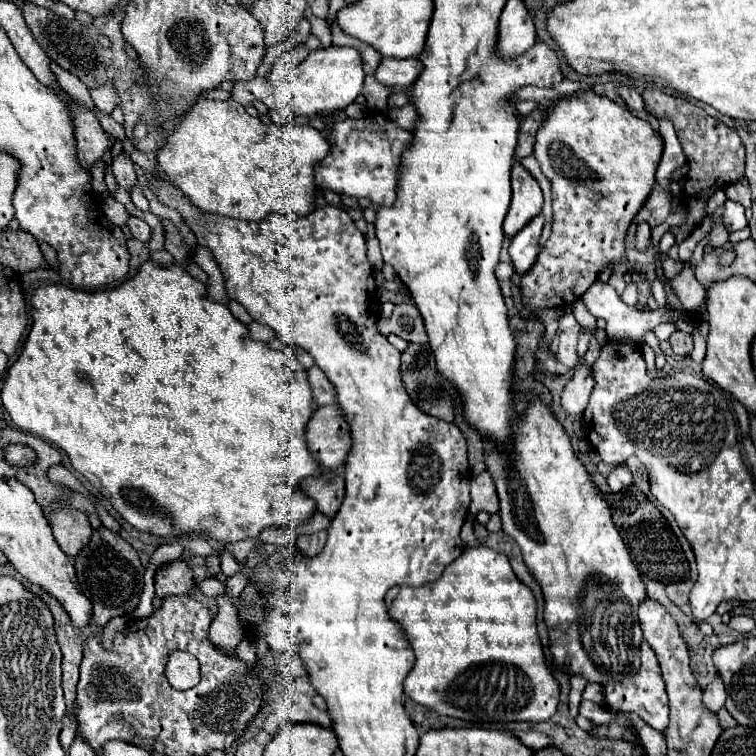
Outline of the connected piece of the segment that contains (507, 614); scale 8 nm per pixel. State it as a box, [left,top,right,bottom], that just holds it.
[390,546,560,728]

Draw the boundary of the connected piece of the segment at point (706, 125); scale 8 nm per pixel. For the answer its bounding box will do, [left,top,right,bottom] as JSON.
[642,88,745,242]

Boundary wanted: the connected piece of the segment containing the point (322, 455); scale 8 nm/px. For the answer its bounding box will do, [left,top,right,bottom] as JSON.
[308,404,350,470]

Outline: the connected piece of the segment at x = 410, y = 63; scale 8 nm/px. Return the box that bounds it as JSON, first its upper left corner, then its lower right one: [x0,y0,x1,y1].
[376,58,422,86]

